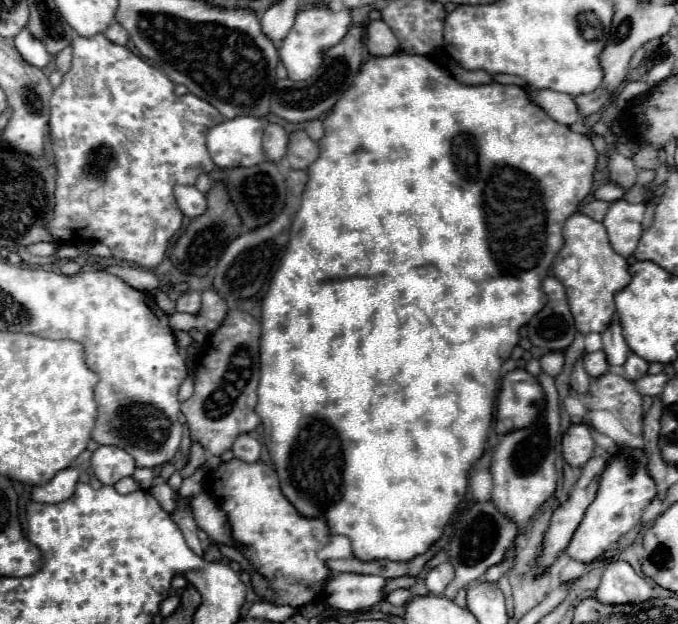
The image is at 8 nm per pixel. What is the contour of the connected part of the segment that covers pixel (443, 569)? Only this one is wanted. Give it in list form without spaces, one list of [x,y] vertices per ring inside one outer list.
[[[441,562],[439,566],[431,568],[429,574],[425,576],[425,584],[427,584],[427,590],[431,594],[443,594],[443,590],[447,588],[447,584],[453,580],[455,572],[453,572],[453,566],[449,562]]]

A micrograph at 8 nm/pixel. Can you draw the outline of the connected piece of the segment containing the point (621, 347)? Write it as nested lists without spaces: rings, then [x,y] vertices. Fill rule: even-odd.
[[[613,322],[601,336],[603,336],[603,352],[607,356],[609,366],[623,366],[629,356],[629,346],[621,336],[621,326]]]

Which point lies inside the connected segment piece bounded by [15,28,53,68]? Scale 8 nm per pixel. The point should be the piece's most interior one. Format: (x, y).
(34, 51)

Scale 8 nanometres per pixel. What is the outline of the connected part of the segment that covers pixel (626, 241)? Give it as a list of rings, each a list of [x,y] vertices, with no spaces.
[[[617,200],[609,206],[603,226],[607,228],[609,242],[617,254],[629,258],[643,232],[641,220],[645,214],[645,204],[631,204],[627,200]]]

